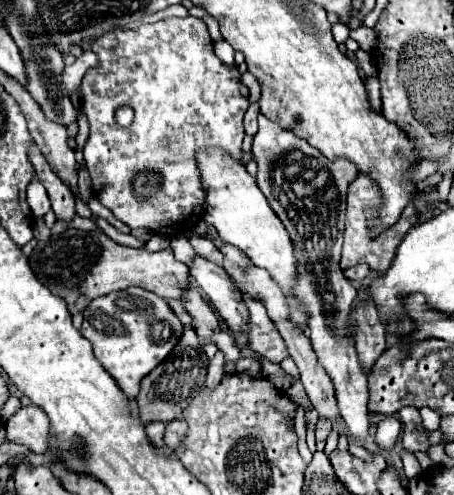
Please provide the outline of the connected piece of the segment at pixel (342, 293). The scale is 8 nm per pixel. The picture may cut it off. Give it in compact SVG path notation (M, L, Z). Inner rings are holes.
M264 114L258 116L258 124L260 130L254 136L252 144L252 154L258 162L256 182L262 194L268 198L274 212L278 214L278 218L282 220L282 224L286 224L290 238L294 240L298 256L296 296L308 306L312 348L334 382L338 408L346 422L348 438L362 442L370 430L366 408L366 374L358 364L354 340L346 336L346 320L350 314L350 306L356 300L356 288L354 284L350 284L350 280L344 278L338 266L342 250L346 194L348 186L358 176L358 168L346 158L330 162L318 148L280 128L280 124L270 122ZM278 156L282 156L280 168Z

